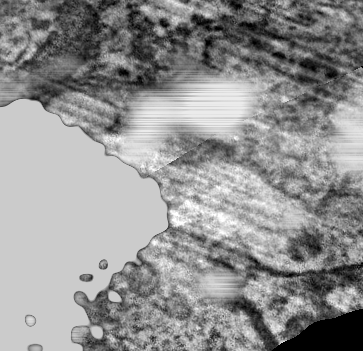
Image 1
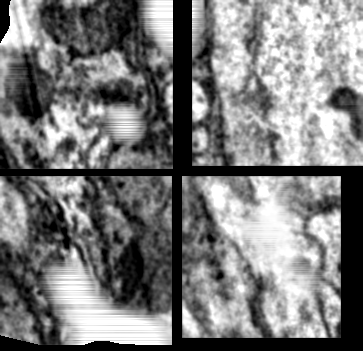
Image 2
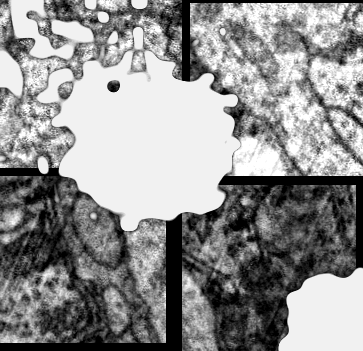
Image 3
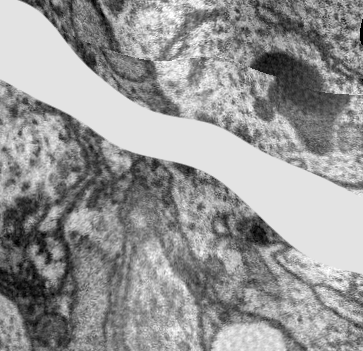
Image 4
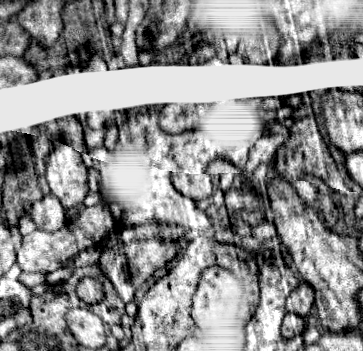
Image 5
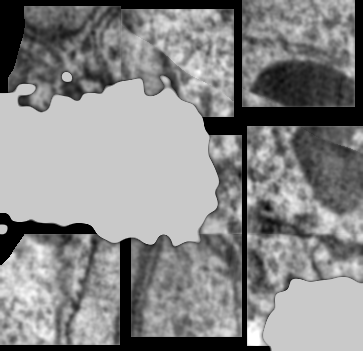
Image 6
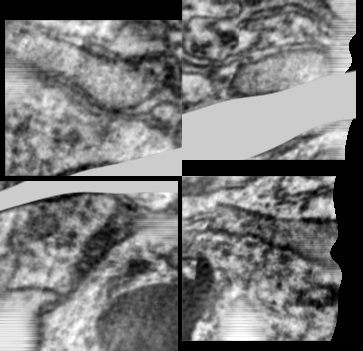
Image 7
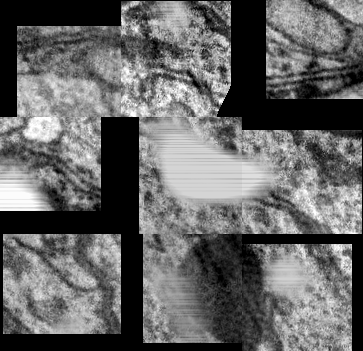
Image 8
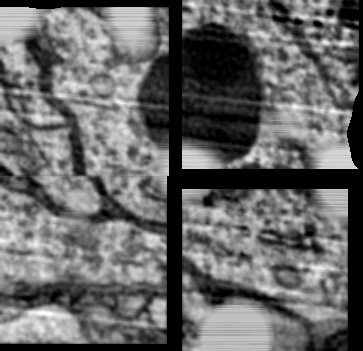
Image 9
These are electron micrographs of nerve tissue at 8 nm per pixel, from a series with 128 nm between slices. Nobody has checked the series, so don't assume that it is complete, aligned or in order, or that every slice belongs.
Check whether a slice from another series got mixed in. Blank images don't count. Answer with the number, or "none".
5

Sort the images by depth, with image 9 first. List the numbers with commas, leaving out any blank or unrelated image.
9, 8, 7, 6, 4, 3, 2, 1

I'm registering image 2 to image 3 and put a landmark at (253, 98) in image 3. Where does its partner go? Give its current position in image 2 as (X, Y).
(230, 247)

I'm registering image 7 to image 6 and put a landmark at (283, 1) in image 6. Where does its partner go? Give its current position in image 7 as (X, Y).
(272, 306)

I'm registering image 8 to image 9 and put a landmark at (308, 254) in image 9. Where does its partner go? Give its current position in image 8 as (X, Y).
(193, 93)

